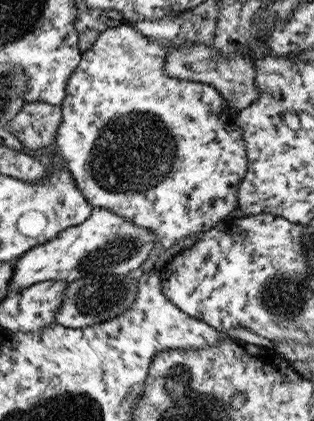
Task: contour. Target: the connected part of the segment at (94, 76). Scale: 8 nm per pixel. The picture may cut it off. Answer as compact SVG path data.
M121 24L98 33L91 48L82 51L81 63L69 77L67 93L60 105L62 121L56 134L57 150L67 160L68 170L74 176L77 188L83 193L87 202L94 208L113 211L117 216L128 218L128 221L134 222L137 226L152 230L158 238L157 248L163 253L177 241L187 239L188 236L200 236L227 218L238 206L239 185L248 167L246 144L241 127L236 123L235 117L225 110L225 100L221 93L210 84L169 76L163 69L165 58L165 48L151 42L133 26Z

